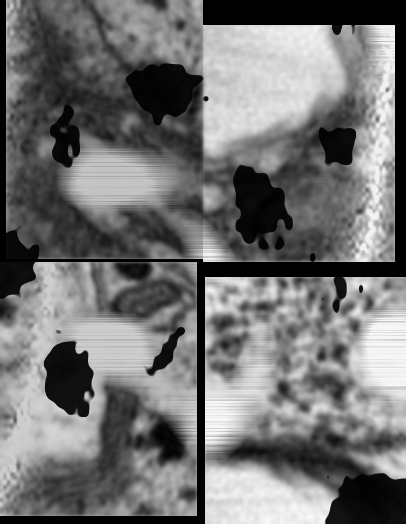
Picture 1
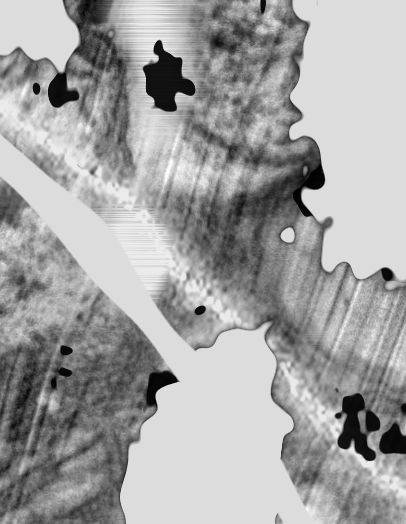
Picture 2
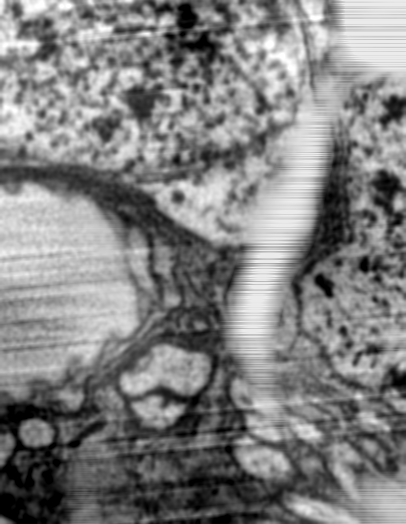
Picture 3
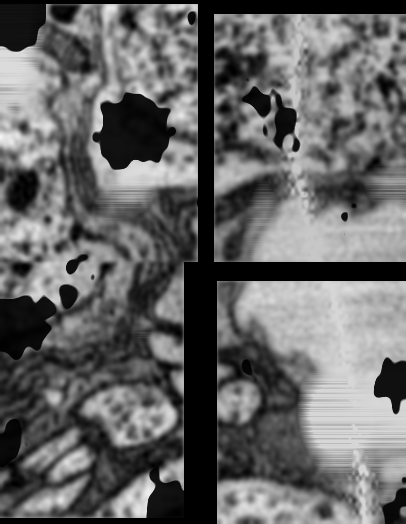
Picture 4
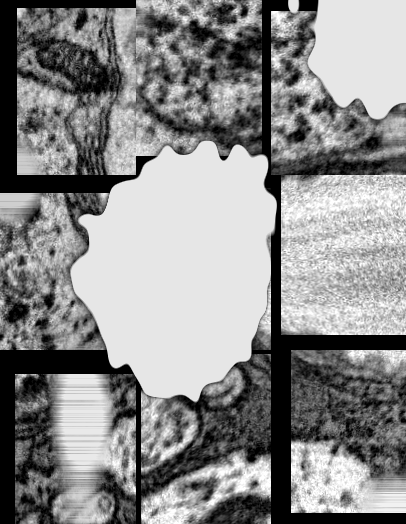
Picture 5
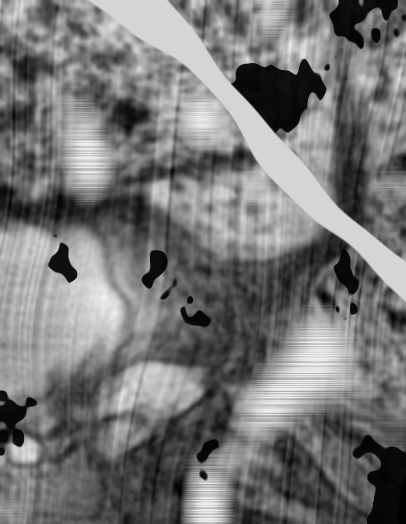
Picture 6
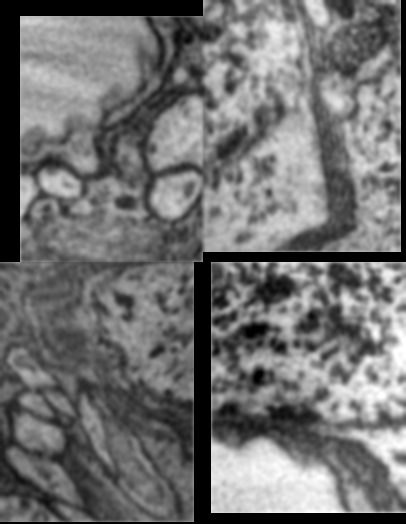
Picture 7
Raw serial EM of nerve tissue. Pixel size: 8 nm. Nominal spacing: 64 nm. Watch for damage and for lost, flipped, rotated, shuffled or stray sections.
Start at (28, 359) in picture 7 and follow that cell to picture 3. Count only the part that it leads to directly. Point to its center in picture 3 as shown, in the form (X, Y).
(246, 396)

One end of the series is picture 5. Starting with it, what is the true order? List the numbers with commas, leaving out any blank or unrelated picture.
5, 4, 2, 1, 3, 6, 7

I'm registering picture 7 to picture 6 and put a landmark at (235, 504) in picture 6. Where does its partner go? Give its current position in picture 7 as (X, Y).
(37, 484)

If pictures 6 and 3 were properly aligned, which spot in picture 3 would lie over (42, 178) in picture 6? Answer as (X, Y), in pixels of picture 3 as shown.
(60, 145)

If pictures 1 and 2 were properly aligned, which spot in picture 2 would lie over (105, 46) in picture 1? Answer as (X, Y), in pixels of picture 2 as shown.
(84, 334)

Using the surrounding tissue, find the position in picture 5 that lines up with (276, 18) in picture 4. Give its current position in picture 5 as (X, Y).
(257, 0)

